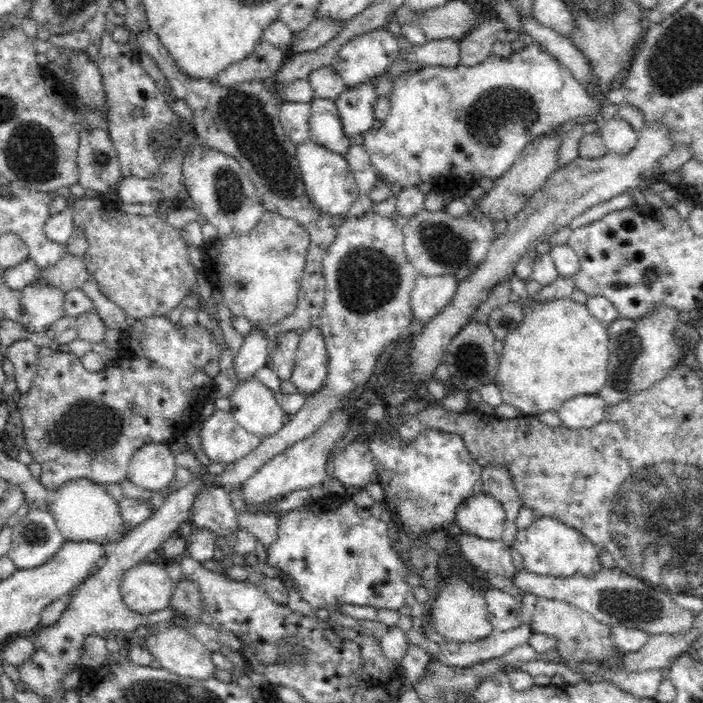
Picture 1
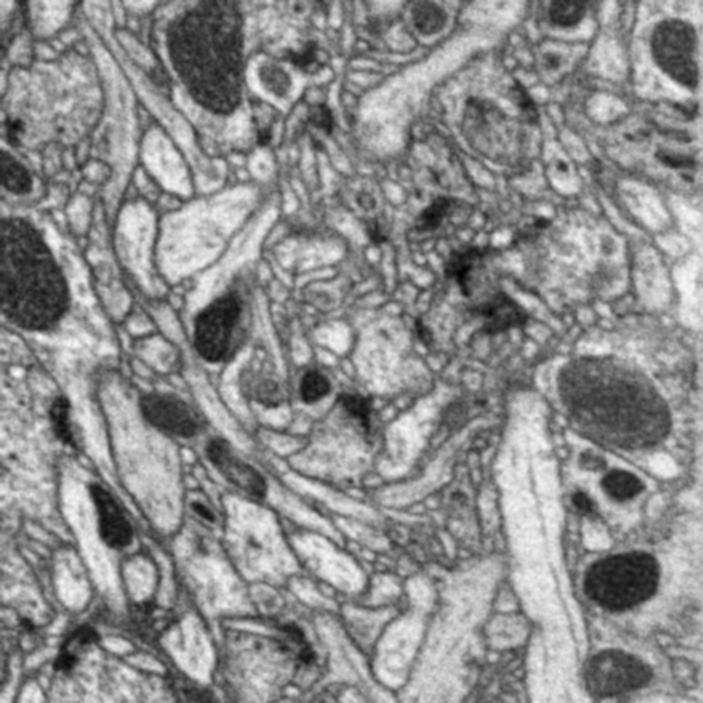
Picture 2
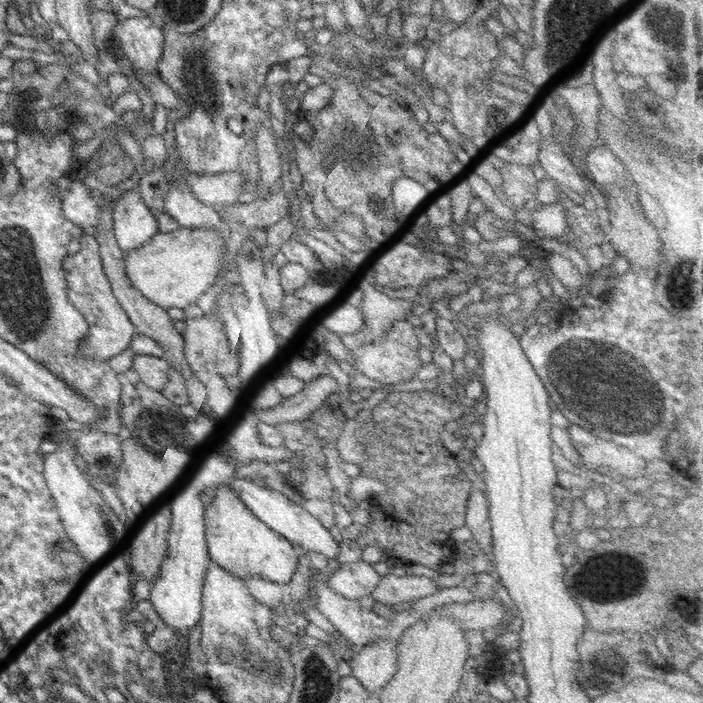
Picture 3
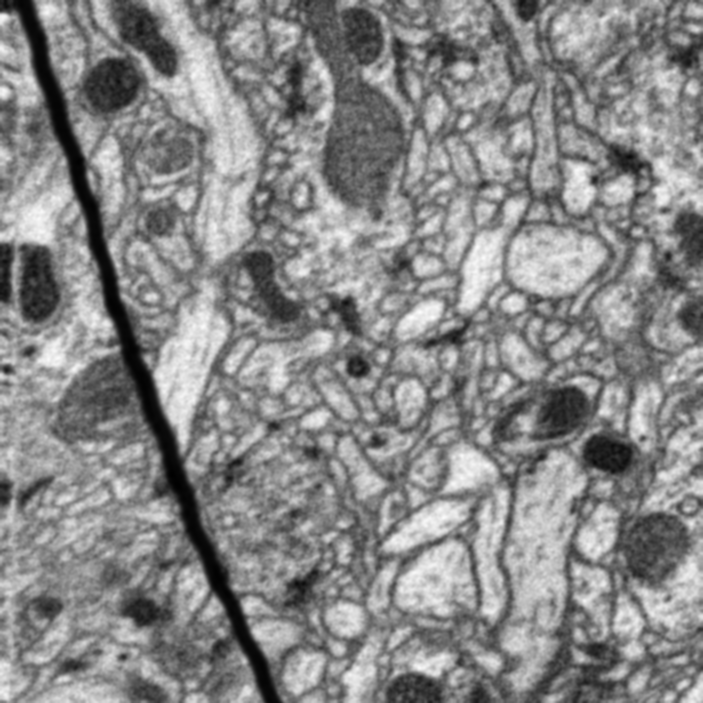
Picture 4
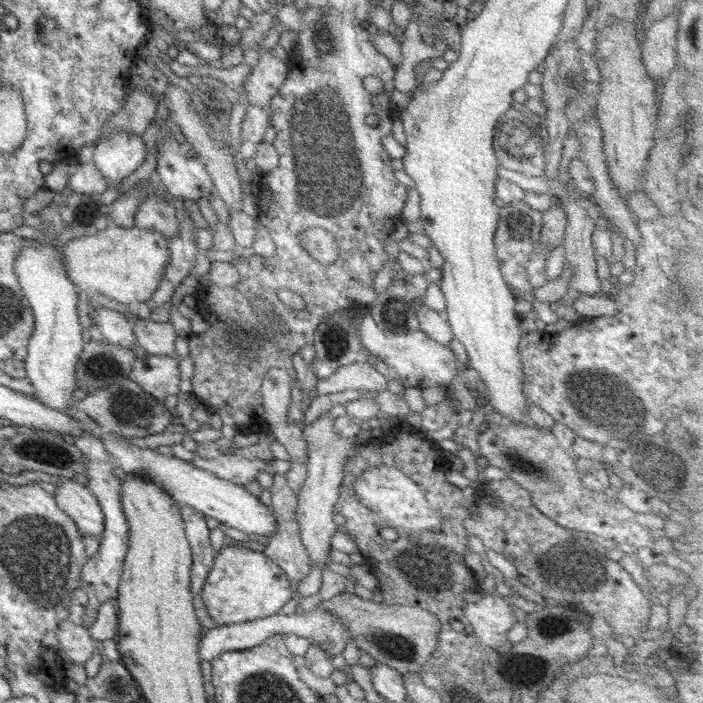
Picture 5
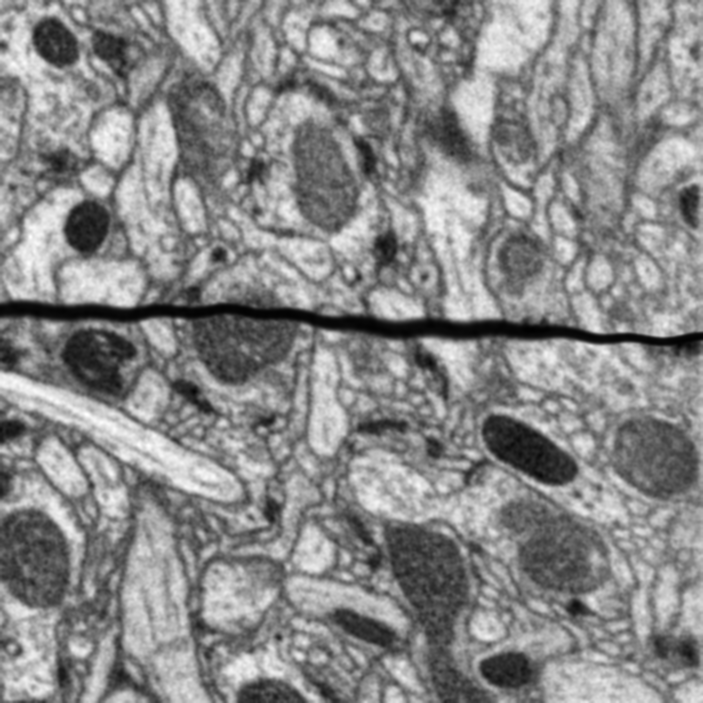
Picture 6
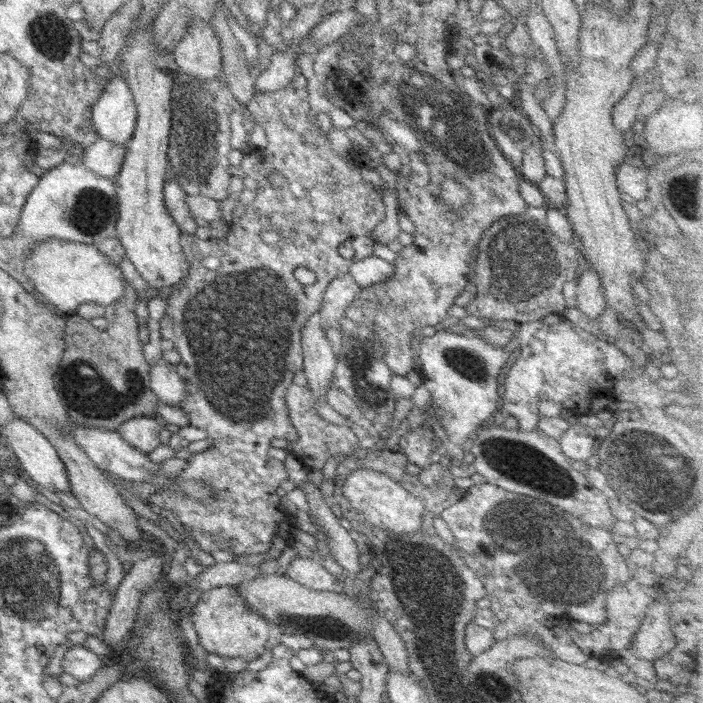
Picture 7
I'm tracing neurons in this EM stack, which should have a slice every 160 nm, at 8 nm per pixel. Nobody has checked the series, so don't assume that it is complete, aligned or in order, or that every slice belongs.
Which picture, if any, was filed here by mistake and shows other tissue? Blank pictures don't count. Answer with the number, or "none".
1

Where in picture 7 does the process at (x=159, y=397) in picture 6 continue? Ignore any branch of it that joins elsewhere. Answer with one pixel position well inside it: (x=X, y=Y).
(x=141, y=433)

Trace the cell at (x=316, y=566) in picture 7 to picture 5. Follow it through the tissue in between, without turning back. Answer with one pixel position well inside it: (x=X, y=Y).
(x=326, y=453)

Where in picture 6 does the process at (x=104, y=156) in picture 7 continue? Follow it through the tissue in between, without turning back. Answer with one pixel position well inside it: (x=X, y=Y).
(x=98, y=183)

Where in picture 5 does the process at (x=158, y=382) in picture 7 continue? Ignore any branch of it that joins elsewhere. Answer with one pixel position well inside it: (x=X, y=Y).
(x=157, y=339)

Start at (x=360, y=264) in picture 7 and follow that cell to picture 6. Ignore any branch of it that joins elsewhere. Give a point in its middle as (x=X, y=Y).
(x=391, y=312)

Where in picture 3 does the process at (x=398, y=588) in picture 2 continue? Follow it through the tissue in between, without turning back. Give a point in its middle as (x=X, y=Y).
(x=354, y=580)

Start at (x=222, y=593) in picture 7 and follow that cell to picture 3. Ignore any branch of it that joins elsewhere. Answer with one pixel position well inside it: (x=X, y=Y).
(x=235, y=539)

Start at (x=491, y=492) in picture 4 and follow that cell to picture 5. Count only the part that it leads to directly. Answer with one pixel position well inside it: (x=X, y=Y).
(x=202, y=556)

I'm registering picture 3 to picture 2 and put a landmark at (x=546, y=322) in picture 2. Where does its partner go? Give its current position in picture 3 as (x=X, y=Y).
(x=540, y=304)

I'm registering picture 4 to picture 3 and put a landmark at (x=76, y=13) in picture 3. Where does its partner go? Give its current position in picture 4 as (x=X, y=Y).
(x=622, y=2)

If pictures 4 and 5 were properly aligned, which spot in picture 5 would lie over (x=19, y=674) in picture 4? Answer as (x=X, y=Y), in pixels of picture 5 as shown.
(x=694, y=678)

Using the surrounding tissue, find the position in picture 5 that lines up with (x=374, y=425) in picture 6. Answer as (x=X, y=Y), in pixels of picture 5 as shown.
(x=374, y=443)

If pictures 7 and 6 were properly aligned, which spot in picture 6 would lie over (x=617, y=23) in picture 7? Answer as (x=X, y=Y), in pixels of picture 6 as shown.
(x=617, y=38)

